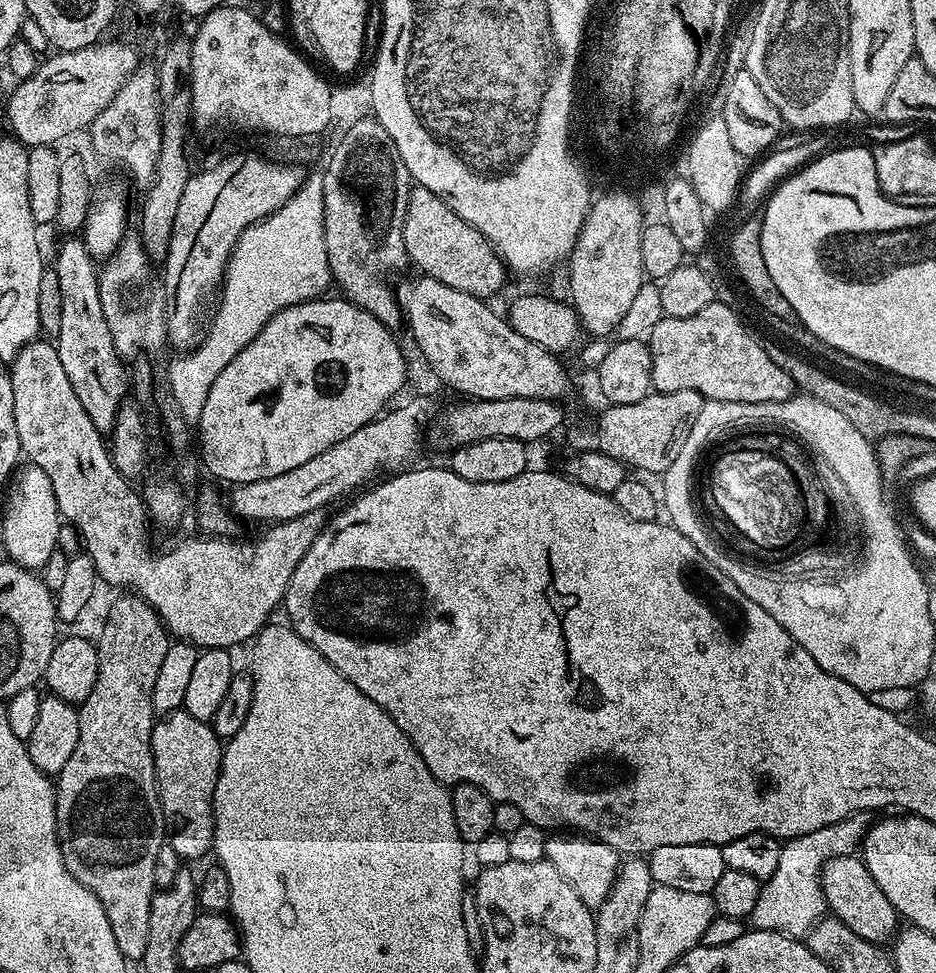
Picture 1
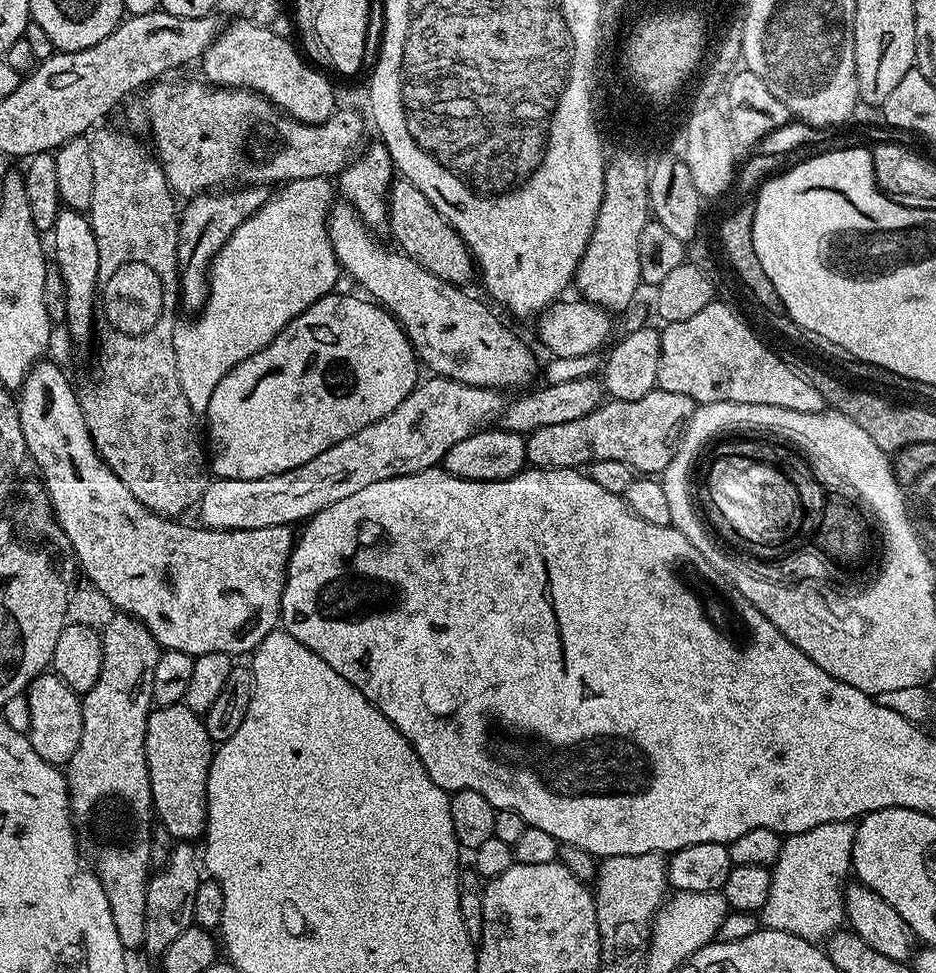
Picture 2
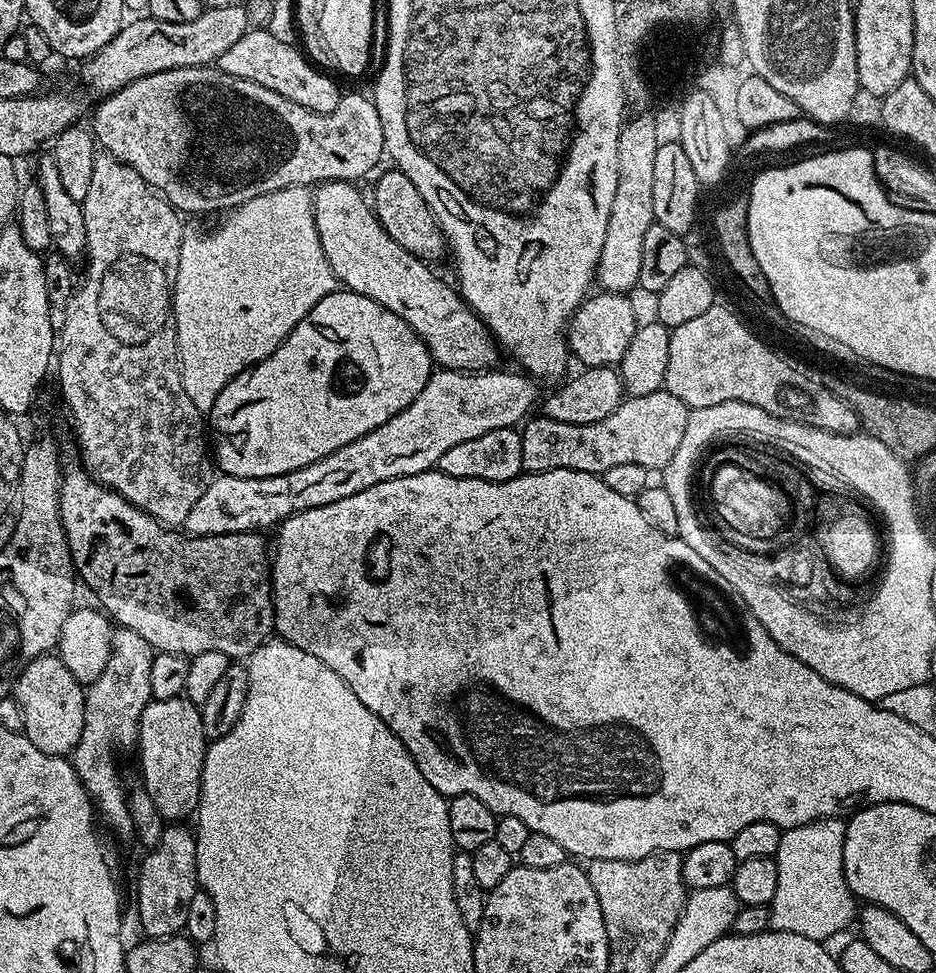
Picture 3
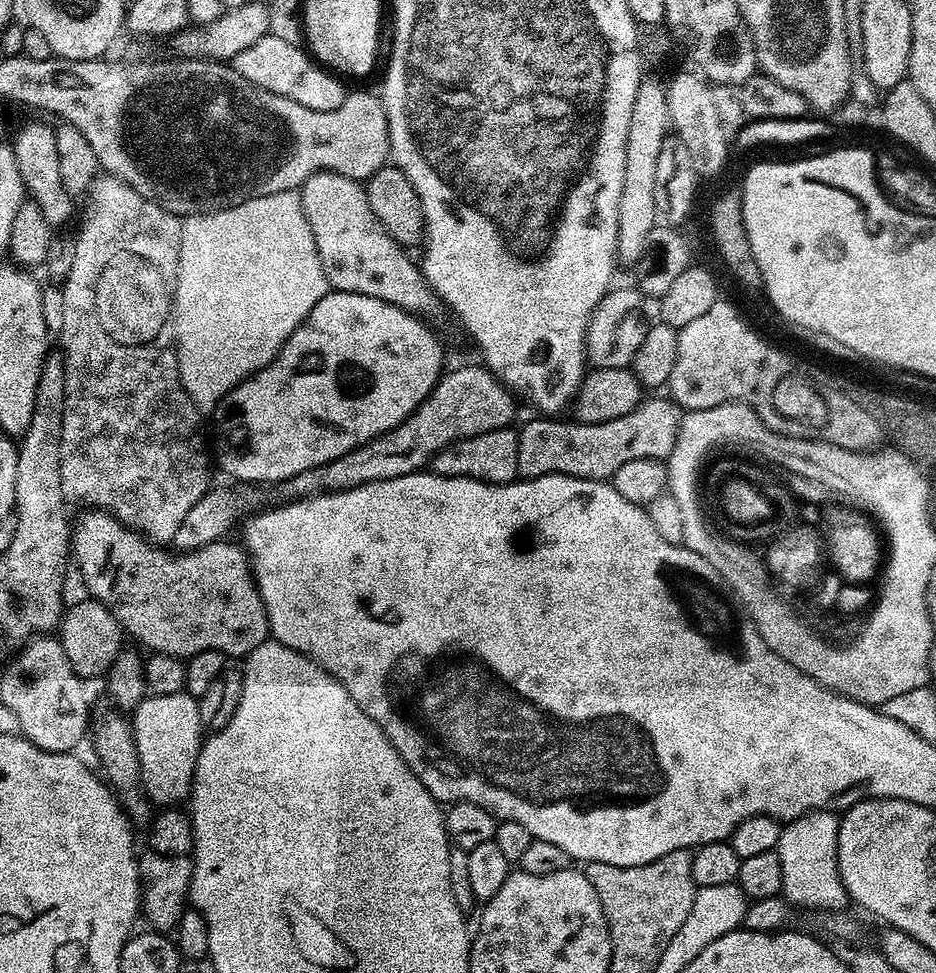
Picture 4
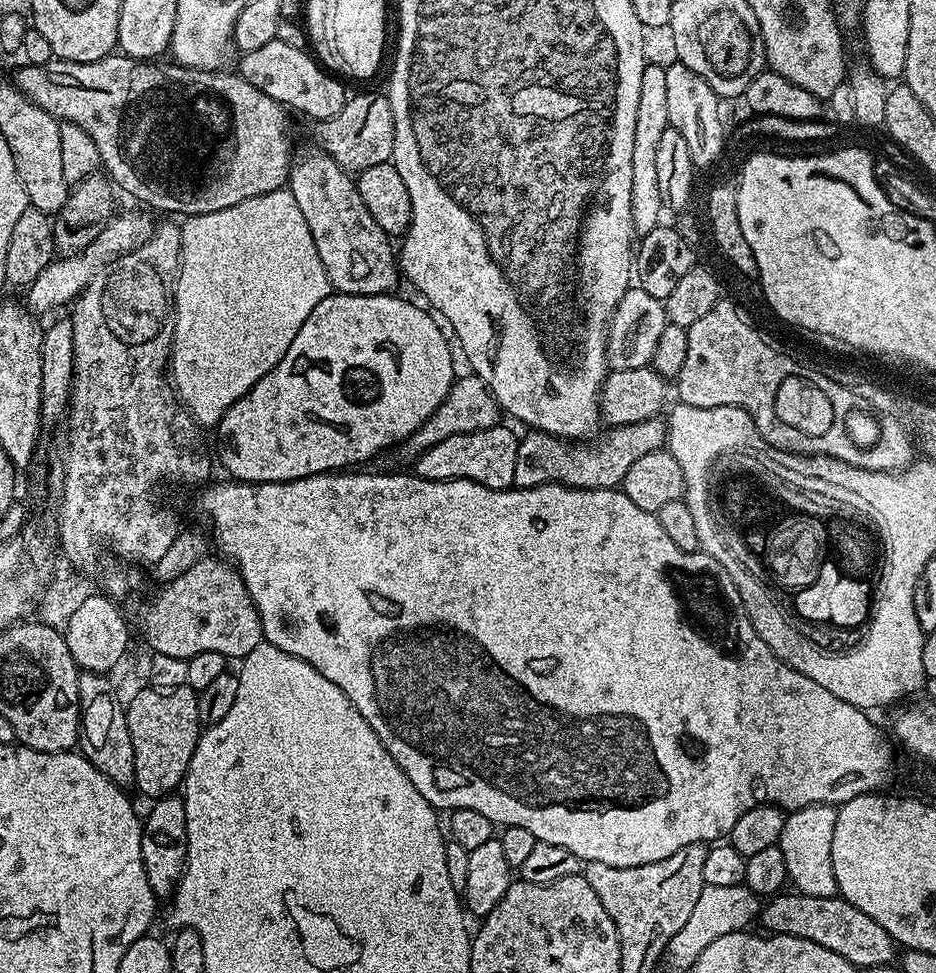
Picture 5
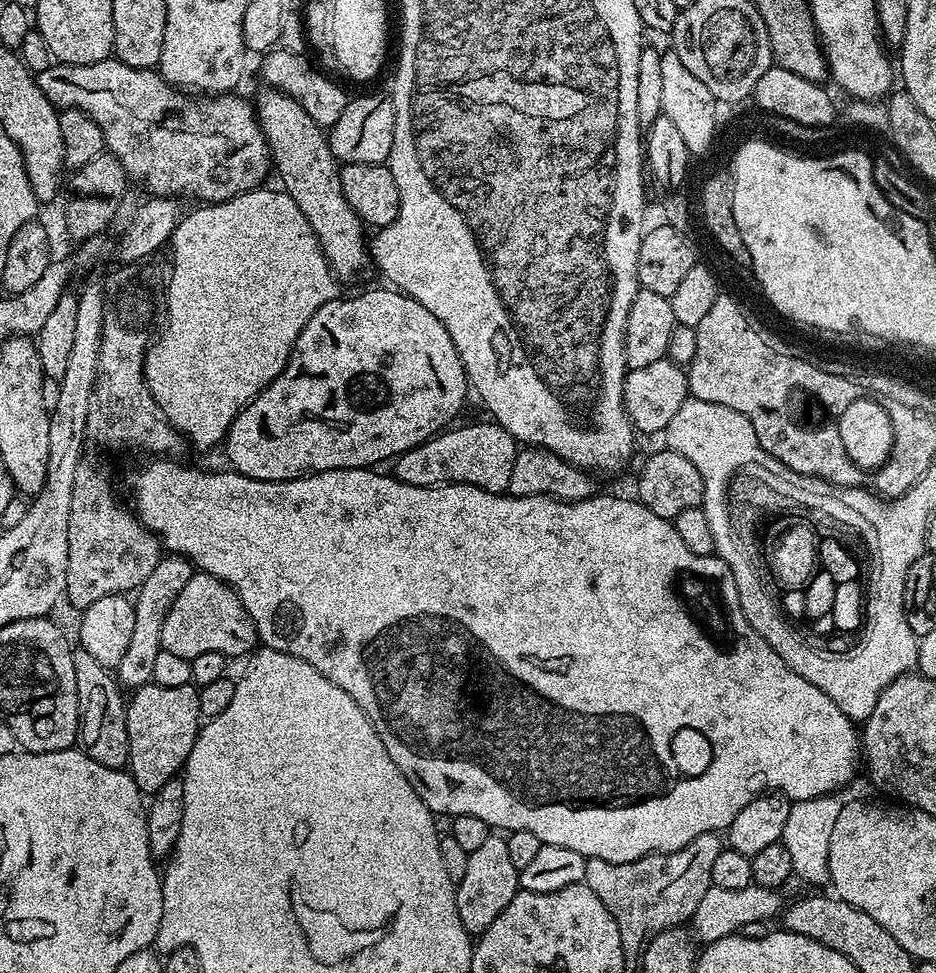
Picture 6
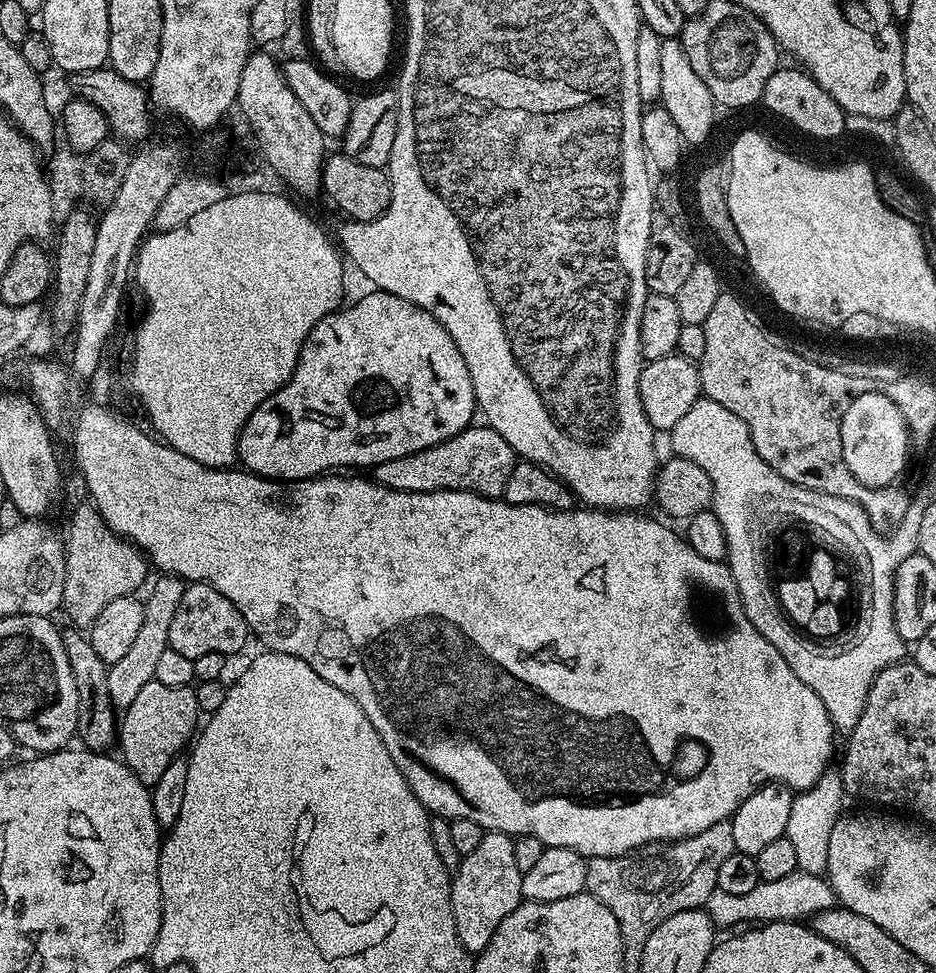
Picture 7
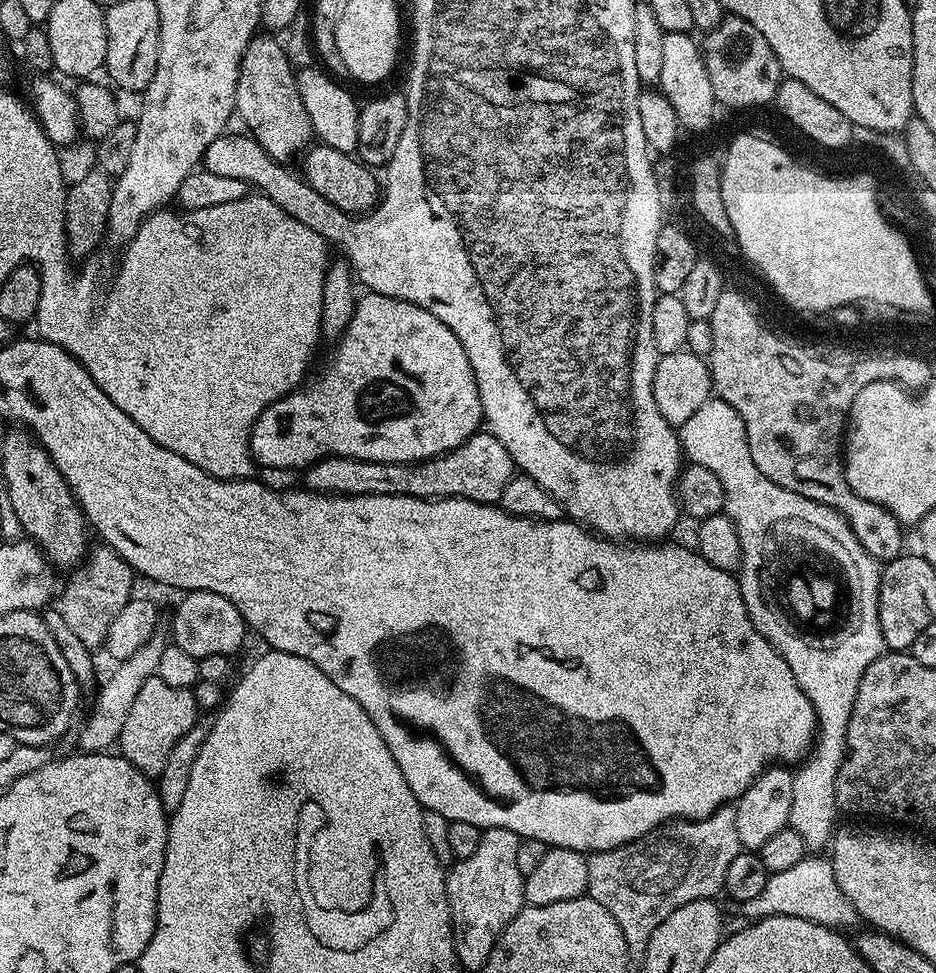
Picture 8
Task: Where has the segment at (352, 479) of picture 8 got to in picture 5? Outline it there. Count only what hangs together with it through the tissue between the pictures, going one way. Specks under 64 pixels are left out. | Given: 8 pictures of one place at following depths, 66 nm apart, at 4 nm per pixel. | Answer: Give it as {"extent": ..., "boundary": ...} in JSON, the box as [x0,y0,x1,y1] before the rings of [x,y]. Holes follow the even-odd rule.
{"extent":[415,427,518,490],"boundary":[[[504,427],[474,430],[470,434],[454,434],[454,438],[438,442],[438,446],[430,446],[430,450],[416,457],[415,475],[424,480],[469,480],[494,490],[513,487],[518,436]]]}

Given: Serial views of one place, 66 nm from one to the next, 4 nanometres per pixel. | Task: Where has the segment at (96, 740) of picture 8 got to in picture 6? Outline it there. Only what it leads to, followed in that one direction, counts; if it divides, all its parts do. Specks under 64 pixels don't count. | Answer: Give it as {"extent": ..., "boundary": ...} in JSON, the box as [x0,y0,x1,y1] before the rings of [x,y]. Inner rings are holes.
{"extent":[114,554,194,690],"boundary":[[[175,554],[165,555],[158,562],[158,566],[150,570],[150,578],[146,578],[146,582],[142,582],[142,586],[135,593],[136,617],[134,618],[134,631],[130,637],[130,646],[126,654],[122,654],[122,662],[114,669],[119,683],[125,689],[135,690],[151,681],[154,658],[158,658],[162,650],[160,646],[162,622],[166,622],[166,614],[170,612],[170,606],[174,606],[174,598],[182,594],[182,589],[186,587],[186,582],[190,582],[193,571],[194,566],[186,557]]]}

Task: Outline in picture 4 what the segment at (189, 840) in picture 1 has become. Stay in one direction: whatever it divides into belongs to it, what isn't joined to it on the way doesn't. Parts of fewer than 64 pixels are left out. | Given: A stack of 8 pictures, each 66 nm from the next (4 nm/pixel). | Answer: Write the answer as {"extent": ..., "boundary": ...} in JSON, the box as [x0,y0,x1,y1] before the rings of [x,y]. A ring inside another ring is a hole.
{"extent":[130,691,206,806],"boundary":[[[185,691],[161,696],[145,695],[131,709],[130,723],[138,746],[138,762],[142,762],[144,792],[149,800],[156,806],[176,806],[181,803],[179,800],[187,801],[200,746],[206,739],[199,699]]]}

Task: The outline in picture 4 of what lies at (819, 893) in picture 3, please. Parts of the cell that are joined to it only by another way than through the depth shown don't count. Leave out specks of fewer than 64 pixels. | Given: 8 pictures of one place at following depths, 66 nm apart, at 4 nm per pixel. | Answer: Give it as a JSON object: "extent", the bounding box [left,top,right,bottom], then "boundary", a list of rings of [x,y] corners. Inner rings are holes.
{"extent":[776,811,849,912],"boundary":[[[828,811],[808,812],[798,819],[787,821],[782,827],[776,852],[782,865],[782,894],[793,907],[810,908],[812,912],[841,911],[849,905],[848,891],[841,880],[837,866],[837,842],[840,829],[839,817]]]}

